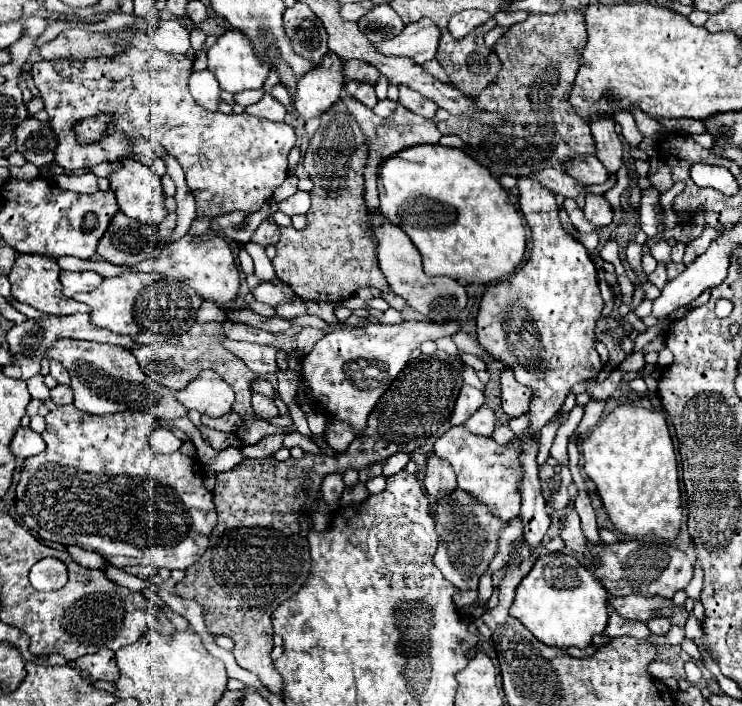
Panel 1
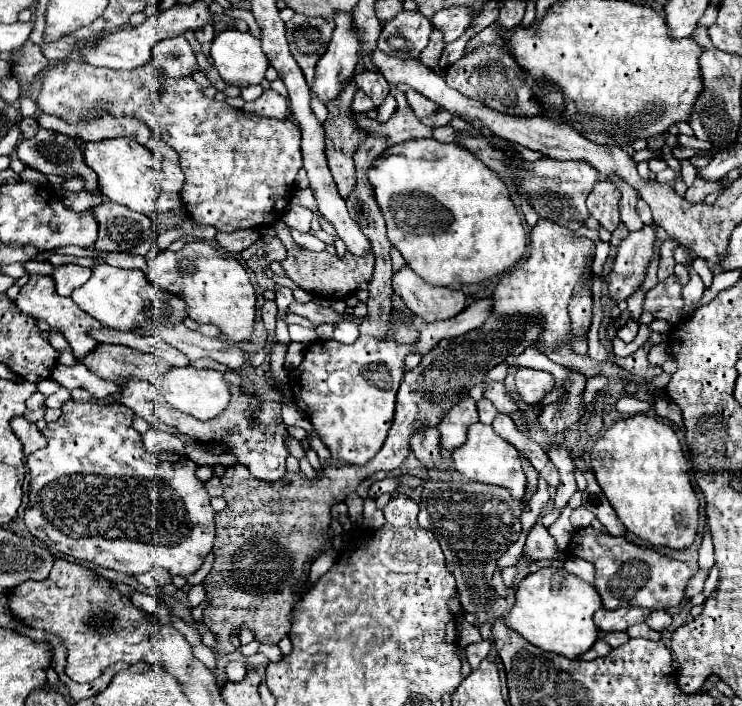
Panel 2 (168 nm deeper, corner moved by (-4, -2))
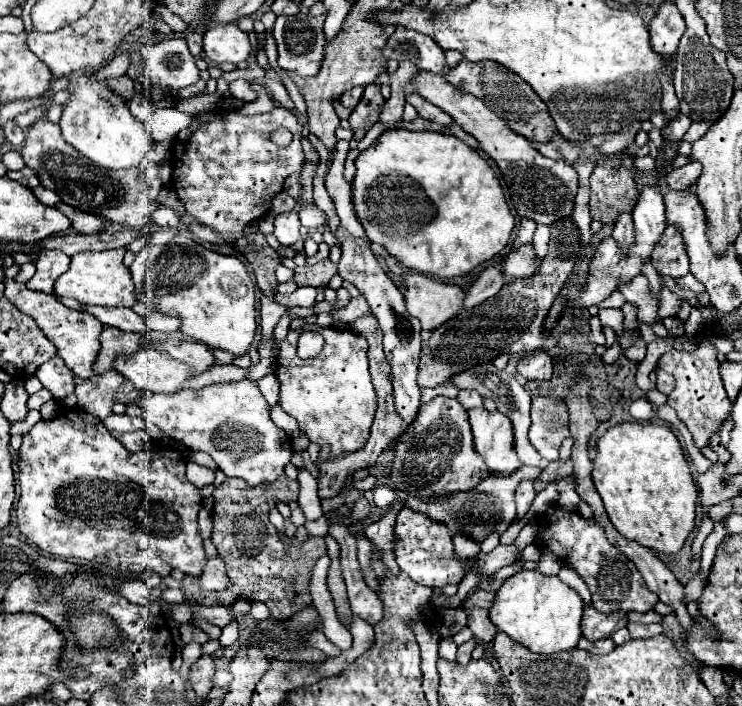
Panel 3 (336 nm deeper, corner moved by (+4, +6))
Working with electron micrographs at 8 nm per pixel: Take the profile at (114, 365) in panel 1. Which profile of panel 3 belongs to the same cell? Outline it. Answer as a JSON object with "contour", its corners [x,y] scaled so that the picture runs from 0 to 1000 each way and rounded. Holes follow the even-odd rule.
{"contour":[[[325,538],[325,541],[303,541],[303,544],[287,544],[276,547],[271,552],[244,552],[236,558],[206,558],[201,564],[193,564],[190,569],[182,569],[193,578],[193,595],[209,601],[214,609],[220,609],[228,620],[249,629],[257,637],[279,640],[298,669],[309,677],[325,677],[336,688],[346,688],[354,683],[368,683],[381,671],[381,663],[392,654],[395,635],[389,632],[389,618],[368,601],[363,592],[363,572],[349,555],[344,541]]]}

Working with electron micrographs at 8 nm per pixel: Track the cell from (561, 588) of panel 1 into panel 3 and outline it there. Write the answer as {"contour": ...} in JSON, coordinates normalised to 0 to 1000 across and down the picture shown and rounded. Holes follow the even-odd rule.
{"contour":[[[702,807],[683,819],[659,861],[659,875],[670,892],[708,912],[721,926],[745,926],[775,918],[783,904],[783,873],[786,853],[778,839],[759,827],[751,816],[732,816],[724,807]]]}

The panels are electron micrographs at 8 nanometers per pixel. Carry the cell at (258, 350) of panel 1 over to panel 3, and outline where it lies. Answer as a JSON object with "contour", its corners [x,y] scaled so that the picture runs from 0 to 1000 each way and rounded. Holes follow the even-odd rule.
{"contour":[[[112,433],[112,442],[128,448],[139,462],[155,462],[168,470],[198,470],[195,450],[177,436],[147,436],[147,433]]]}

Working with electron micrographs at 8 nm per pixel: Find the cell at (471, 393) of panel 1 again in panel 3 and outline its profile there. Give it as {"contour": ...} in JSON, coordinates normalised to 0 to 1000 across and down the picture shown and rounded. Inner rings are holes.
{"contour":[[[584,564],[578,572],[567,572],[559,595],[532,626],[532,649],[524,657],[527,688],[546,694],[565,708],[581,708],[605,703],[621,694],[637,694],[659,663],[654,652],[637,635],[637,615],[627,578],[613,564]]]}

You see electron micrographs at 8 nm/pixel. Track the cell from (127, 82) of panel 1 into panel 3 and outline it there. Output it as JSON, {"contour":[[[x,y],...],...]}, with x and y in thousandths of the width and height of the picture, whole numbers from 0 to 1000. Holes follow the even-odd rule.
{"contour":[[[381,150],[352,164],[327,164],[303,156],[271,159],[260,164],[255,181],[239,190],[230,263],[249,289],[249,297],[268,317],[282,320],[306,346],[314,346],[327,334],[333,317],[365,297],[365,280],[381,269],[381,255],[408,241],[411,218],[406,187],[408,178],[398,161]],[[376,178],[395,187],[395,201],[387,210],[376,210],[363,198],[363,190]]]}

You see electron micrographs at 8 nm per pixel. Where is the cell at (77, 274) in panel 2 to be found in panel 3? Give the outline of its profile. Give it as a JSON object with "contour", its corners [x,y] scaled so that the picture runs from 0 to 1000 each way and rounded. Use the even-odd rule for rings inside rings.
{"contour":[[[55,354],[53,365],[47,371],[50,385],[42,394],[42,399],[36,399],[34,405],[39,411],[50,411],[50,414],[71,414],[71,399],[93,380],[96,365],[90,360],[82,360],[82,354]]]}

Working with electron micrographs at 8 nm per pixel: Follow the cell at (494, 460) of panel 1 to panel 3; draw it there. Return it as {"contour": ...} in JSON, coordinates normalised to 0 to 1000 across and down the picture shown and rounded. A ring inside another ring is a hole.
{"contour":[[[651,575],[632,578],[629,586],[637,606],[640,637],[654,649],[659,666],[673,671],[691,671],[702,660],[702,652],[694,640],[689,595],[673,581],[659,584]]]}

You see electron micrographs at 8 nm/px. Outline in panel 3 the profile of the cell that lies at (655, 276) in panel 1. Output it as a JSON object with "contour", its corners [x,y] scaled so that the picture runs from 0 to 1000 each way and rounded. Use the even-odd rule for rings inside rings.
{"contour":[[[902,317],[896,323],[891,340],[877,357],[877,371],[888,388],[899,388],[904,394],[915,394],[929,385],[929,363],[912,320]]]}

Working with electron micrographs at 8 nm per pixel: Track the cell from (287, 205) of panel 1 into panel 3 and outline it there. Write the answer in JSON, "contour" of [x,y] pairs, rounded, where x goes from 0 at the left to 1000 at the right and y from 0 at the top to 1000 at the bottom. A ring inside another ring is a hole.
{"contour":[[[384,300],[384,303],[371,306],[368,334],[376,340],[376,346],[395,348],[403,340],[403,334],[406,334],[403,323],[406,323],[406,314],[403,314],[400,300]]]}

